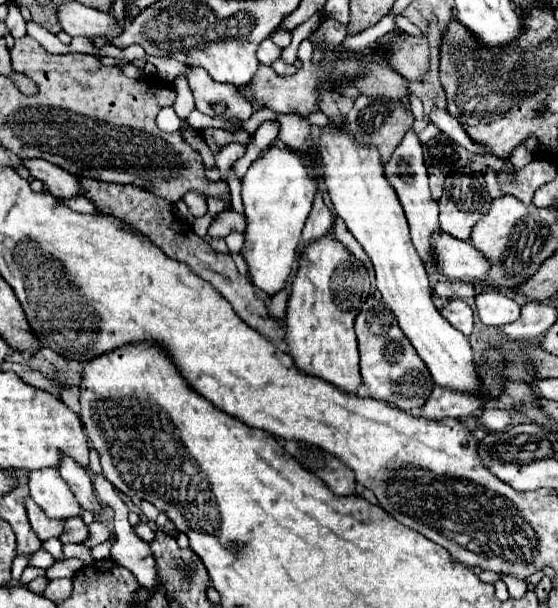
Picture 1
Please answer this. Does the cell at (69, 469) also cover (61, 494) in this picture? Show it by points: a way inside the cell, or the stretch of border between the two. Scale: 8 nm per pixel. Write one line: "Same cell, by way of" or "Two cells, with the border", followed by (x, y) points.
Two cells, with the border (58, 468), (63, 481), (71, 488), (73, 495), (75, 495), (84, 510)

